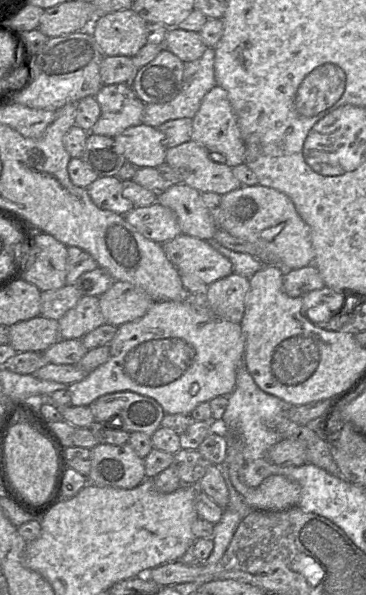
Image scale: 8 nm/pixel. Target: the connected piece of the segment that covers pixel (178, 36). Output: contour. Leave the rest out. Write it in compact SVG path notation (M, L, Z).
M177 27L168 29L163 45L184 63L199 59L207 49L199 33Z

